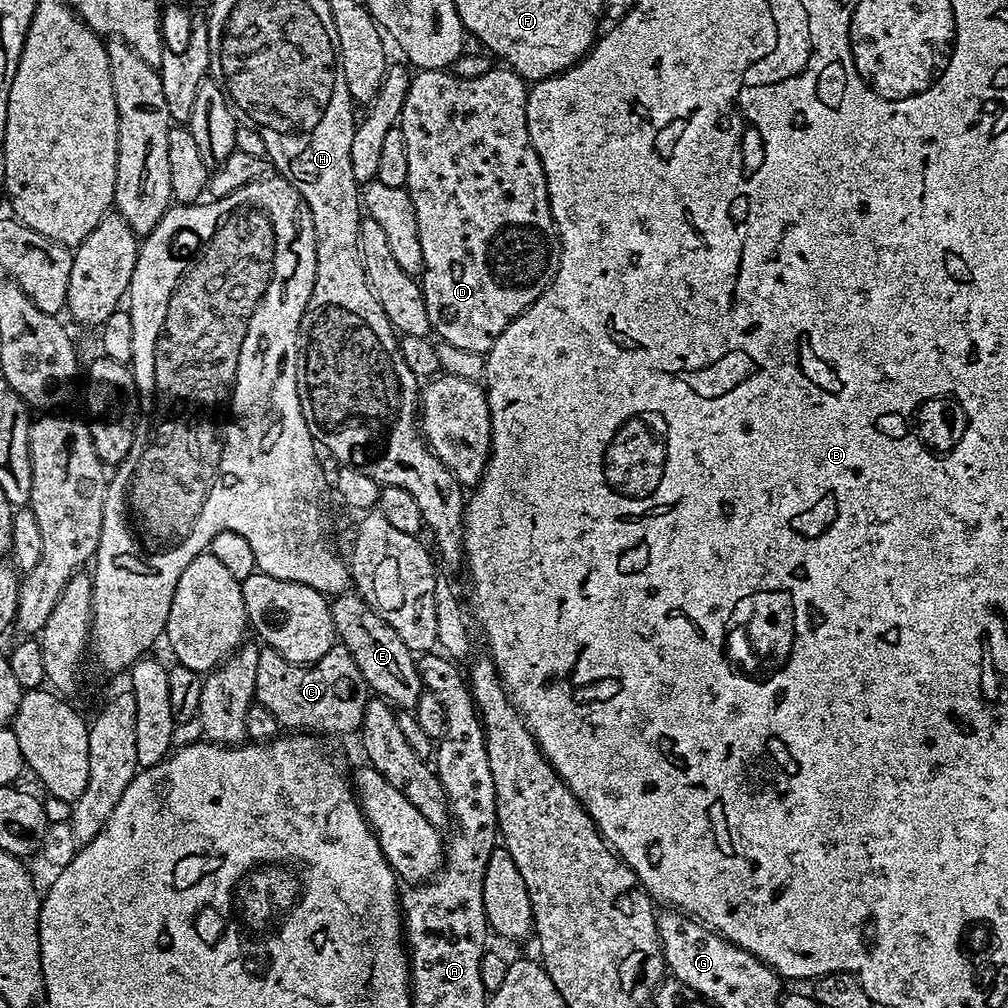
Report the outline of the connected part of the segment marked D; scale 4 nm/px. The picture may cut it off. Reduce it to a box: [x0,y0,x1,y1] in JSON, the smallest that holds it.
[360,66,560,354]

